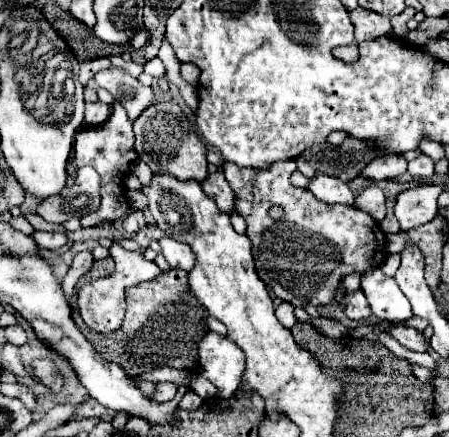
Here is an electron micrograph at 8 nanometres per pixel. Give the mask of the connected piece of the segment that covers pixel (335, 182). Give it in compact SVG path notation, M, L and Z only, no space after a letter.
M315 173L315 179L309 181L307 189L323 203L343 203L343 205L353 205L355 197L351 193L351 189L335 177L323 175L323 173Z

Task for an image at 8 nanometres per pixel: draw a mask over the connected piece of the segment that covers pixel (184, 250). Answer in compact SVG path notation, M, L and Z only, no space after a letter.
M163 237L159 243L161 243L163 255L165 255L167 263L171 265L171 269L191 271L195 267L195 253L191 251L191 247L187 247L185 243L179 243L171 237Z

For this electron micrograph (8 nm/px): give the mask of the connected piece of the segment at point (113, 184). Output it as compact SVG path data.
M119 101L113 103L113 113L107 119L107 123L103 123L101 127L89 127L89 129L79 131L79 135L75 137L75 151L73 153L75 153L73 159L79 167L91 165L103 179L101 207L99 207L99 211L93 211L81 219L83 227L93 227L105 219L115 221L115 219L125 217L131 211L131 207L129 207L129 201L127 201L125 191L123 191L123 179L125 179L125 173L129 173L131 165L135 163L137 155L135 155L135 147L133 147L131 121L129 121L129 117Z

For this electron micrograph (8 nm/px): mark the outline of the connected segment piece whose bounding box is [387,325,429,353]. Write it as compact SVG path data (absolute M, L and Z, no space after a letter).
M397 325L393 329L387 329L401 345L405 345L407 349L411 351L419 351L419 353L427 353L429 347L427 347L427 339L421 331L413 329L413 327L407 327L407 325Z

